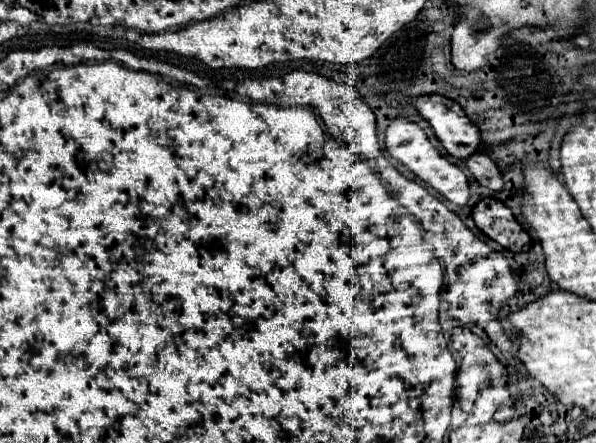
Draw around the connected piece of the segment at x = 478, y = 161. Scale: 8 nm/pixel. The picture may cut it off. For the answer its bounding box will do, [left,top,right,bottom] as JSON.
[467,152,503,192]

